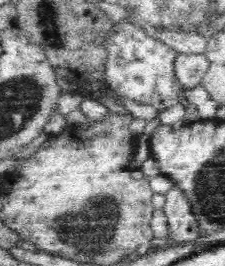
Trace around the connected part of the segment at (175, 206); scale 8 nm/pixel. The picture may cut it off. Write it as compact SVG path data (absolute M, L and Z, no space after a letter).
M174 184L167 191L163 208L169 221L171 237L175 242L183 244L201 235L199 221L193 212L193 204L179 184Z

